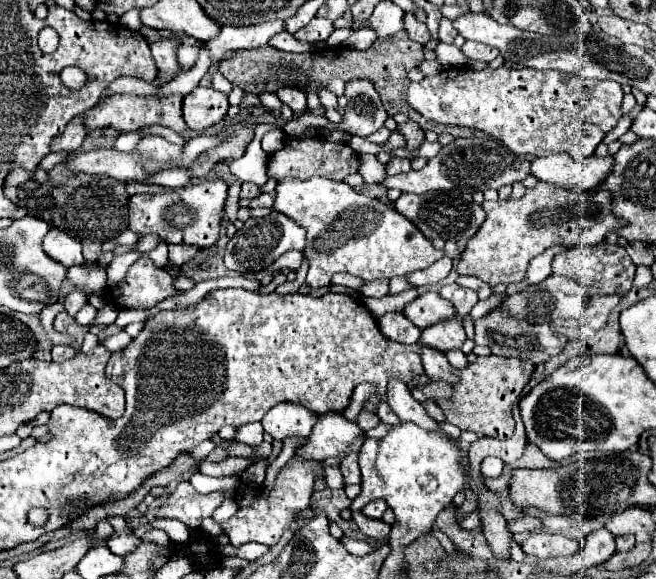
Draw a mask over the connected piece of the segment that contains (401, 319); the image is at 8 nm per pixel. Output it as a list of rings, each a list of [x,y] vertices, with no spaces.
[[[386,312],[378,318],[378,326],[382,334],[394,342],[416,344],[420,338],[420,330],[402,312]]]

